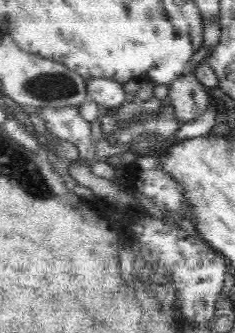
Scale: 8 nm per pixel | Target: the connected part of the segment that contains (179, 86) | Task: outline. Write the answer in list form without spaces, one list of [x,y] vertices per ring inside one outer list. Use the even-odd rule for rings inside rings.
[[[183,73],[168,85],[168,97],[181,123],[200,117],[209,104],[209,96],[194,73]]]

